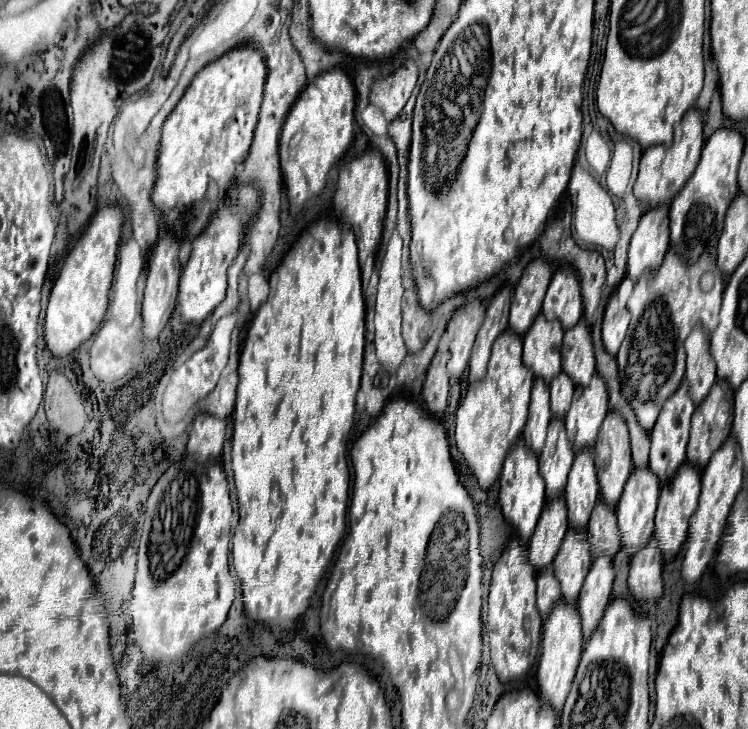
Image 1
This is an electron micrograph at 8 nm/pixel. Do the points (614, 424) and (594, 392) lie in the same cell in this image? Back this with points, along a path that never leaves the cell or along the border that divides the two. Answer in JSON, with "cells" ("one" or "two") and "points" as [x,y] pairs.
{"cells":"two","points":[[592,450],[594,449],[601,425],[604,423],[605,417],[608,415],[609,411]]}

